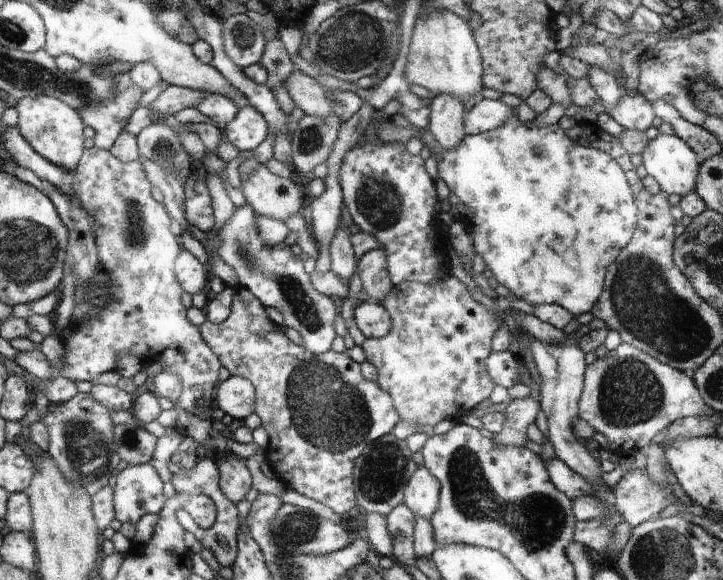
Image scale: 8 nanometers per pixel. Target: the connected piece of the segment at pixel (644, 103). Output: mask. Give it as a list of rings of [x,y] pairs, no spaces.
[[[640,93],[638,96],[628,94],[622,96],[620,102],[616,104],[616,108],[607,114],[624,129],[639,131],[648,130],[655,117],[650,101]]]

